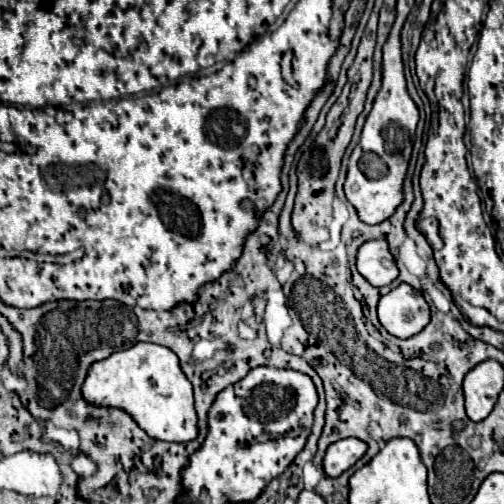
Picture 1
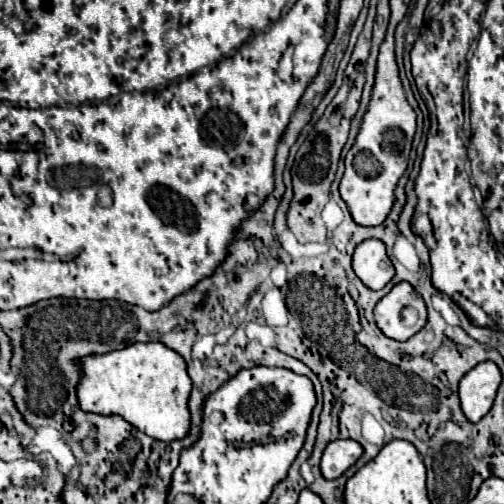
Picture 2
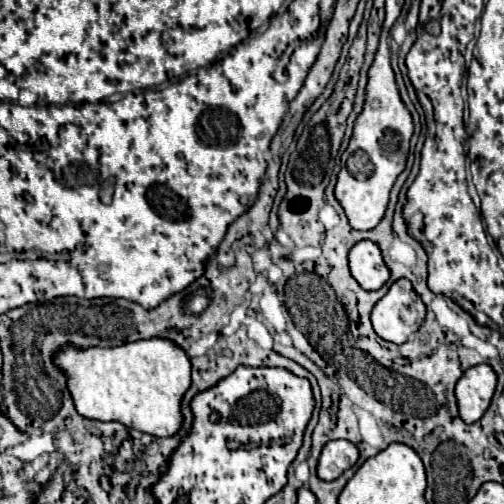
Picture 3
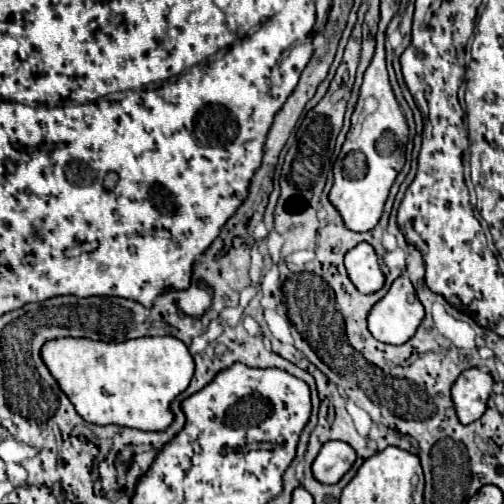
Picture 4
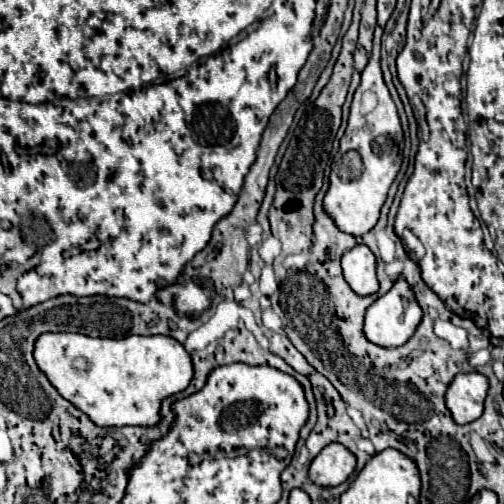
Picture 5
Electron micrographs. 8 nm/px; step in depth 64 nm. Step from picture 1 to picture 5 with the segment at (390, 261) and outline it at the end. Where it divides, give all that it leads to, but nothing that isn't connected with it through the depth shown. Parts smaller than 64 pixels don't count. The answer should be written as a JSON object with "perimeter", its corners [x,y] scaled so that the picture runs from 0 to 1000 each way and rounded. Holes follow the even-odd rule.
{"perimeter":[[[710,484],[679,508],[679,540],[690,567],[710,587],[734,587],[750,575],[746,512],[730,488]]]}

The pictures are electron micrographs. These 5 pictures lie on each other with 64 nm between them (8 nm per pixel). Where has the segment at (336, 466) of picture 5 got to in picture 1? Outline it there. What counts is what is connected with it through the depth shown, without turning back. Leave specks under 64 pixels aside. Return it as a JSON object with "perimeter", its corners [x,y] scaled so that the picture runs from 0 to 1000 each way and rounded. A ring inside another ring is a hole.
{"perimeter":[[[683,869],[651,885],[639,929],[647,944],[671,948],[679,937],[687,937],[694,925],[702,925],[726,897],[726,881],[706,869]]]}

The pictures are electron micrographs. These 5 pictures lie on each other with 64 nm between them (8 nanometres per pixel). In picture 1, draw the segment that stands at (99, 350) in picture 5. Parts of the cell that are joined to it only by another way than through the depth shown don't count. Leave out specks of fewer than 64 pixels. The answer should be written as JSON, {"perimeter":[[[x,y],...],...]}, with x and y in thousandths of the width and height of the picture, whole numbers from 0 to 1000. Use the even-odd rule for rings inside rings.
{"perimeter":[[[270,679],[260,690],[187,718],[163,762],[163,786],[175,802],[238,810],[258,821],[298,869],[325,877],[373,877],[389,869],[381,762],[361,738],[353,706],[325,687]]]}

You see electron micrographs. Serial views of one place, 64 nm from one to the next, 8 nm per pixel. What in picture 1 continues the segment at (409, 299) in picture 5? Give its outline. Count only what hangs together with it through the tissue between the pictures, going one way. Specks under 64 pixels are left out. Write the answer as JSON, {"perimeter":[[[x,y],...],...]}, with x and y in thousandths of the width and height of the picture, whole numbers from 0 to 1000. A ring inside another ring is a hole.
{"perimeter":[[[794,563],[750,599],[754,643],[786,671],[813,671],[853,639],[853,611],[837,579]]]}

